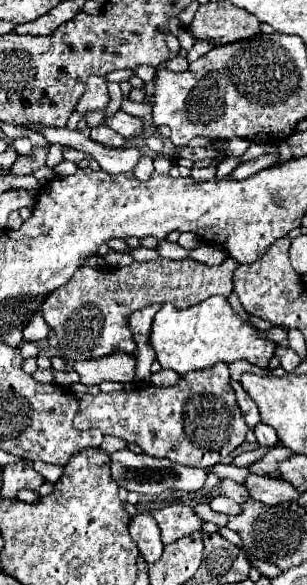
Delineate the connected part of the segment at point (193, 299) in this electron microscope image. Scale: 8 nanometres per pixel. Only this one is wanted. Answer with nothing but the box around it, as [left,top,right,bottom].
[43,258,239,362]

